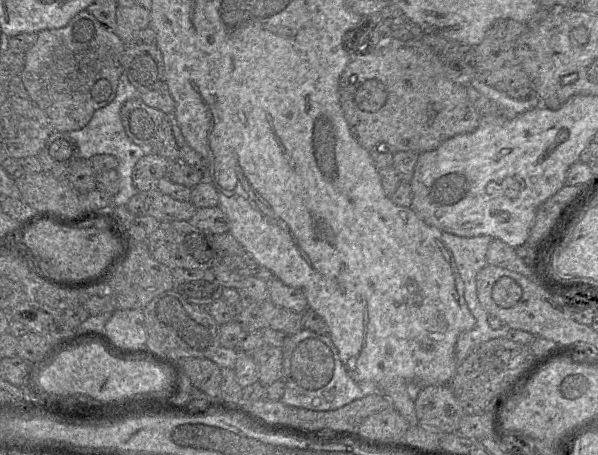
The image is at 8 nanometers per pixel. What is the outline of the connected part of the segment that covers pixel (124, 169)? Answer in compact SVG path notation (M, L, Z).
M123 72L119 79L114 100L104 108L97 110L85 127L69 132L69 136L76 142L79 148L79 159L91 160L96 155L112 155L118 160L116 170L119 175L120 187L118 193L112 198L112 207L126 206L129 200L138 192L133 185L132 173L136 163L147 153L147 150L136 145L127 136L121 122L120 110L126 101L139 96L137 90Z

